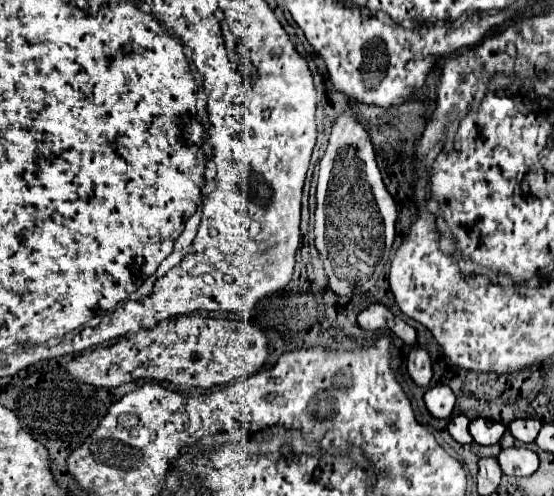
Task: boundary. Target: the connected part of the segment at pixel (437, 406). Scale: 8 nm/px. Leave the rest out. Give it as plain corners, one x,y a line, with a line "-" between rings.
437,385
437,387
427,389
423,399
425,399
427,411
437,419
445,419
445,417
449,417
453,413
455,395
447,385

